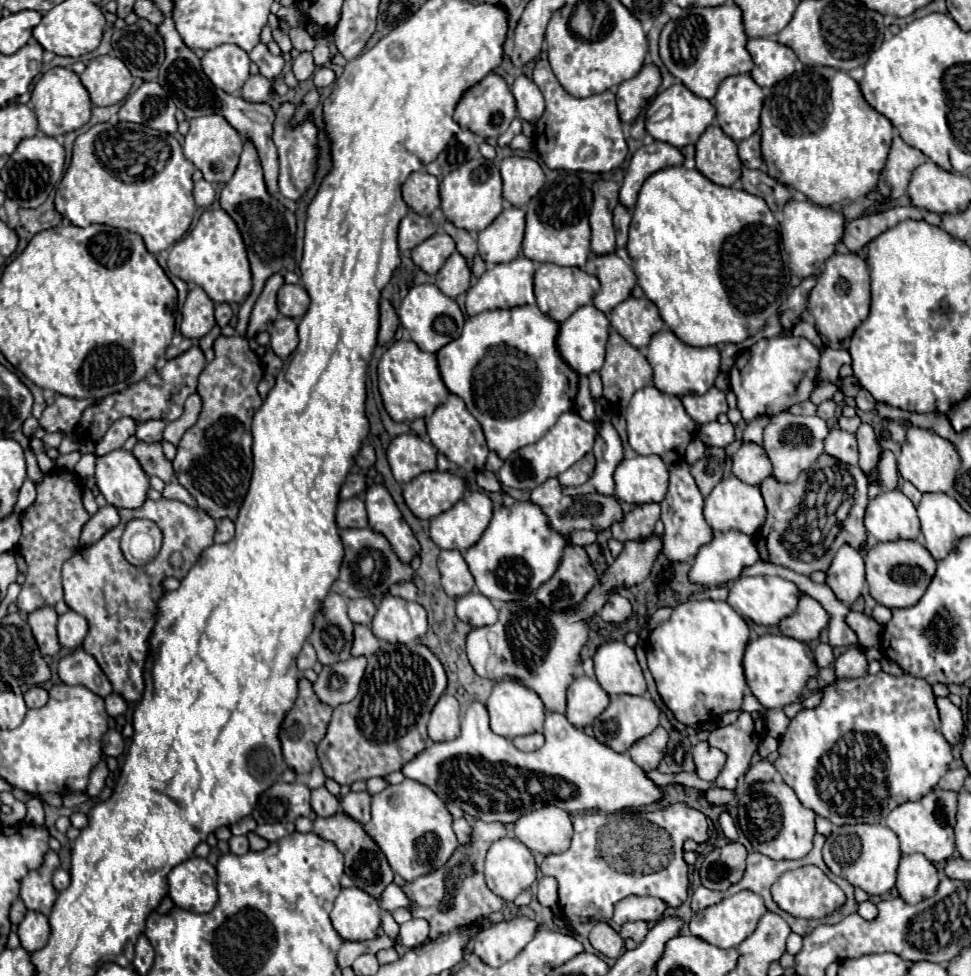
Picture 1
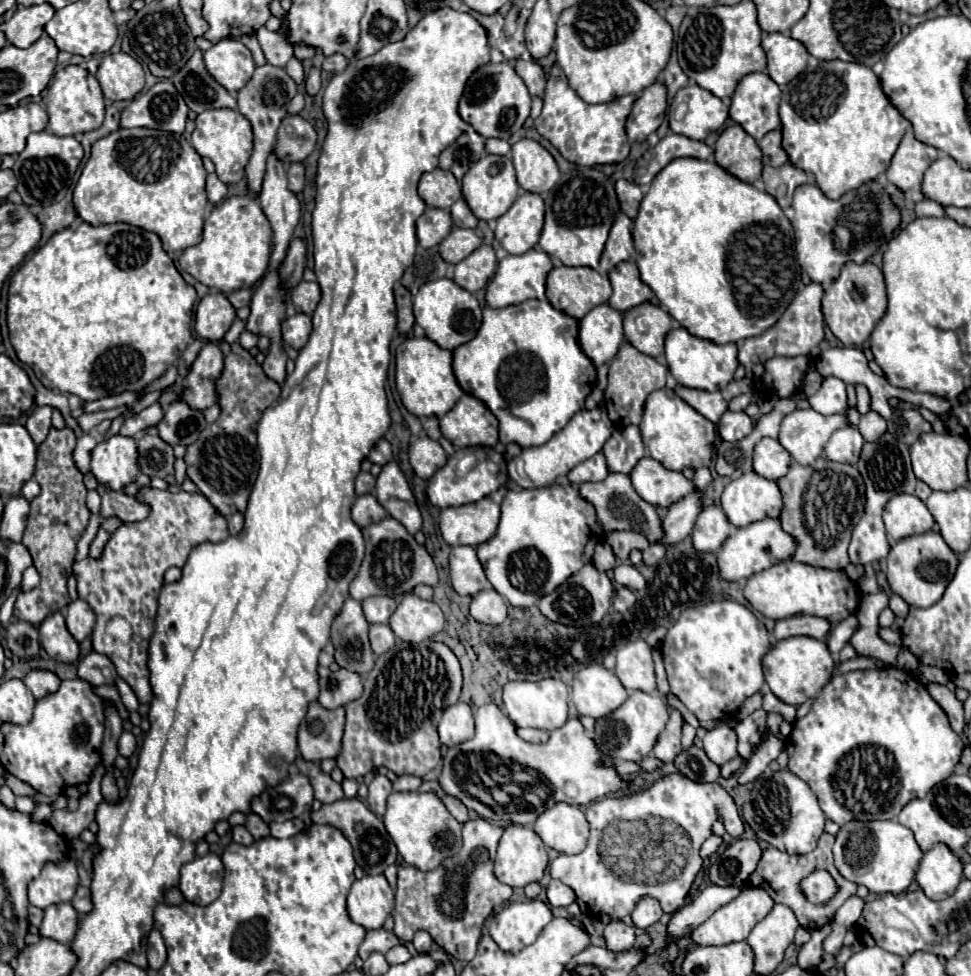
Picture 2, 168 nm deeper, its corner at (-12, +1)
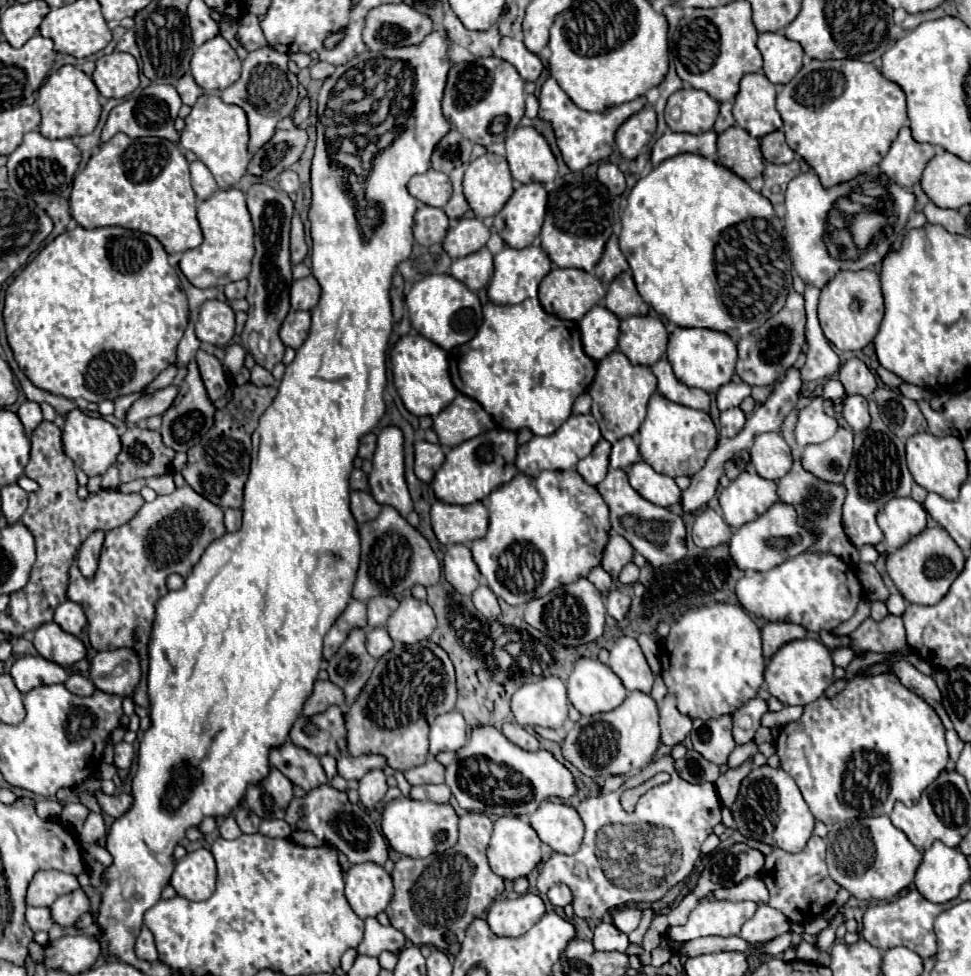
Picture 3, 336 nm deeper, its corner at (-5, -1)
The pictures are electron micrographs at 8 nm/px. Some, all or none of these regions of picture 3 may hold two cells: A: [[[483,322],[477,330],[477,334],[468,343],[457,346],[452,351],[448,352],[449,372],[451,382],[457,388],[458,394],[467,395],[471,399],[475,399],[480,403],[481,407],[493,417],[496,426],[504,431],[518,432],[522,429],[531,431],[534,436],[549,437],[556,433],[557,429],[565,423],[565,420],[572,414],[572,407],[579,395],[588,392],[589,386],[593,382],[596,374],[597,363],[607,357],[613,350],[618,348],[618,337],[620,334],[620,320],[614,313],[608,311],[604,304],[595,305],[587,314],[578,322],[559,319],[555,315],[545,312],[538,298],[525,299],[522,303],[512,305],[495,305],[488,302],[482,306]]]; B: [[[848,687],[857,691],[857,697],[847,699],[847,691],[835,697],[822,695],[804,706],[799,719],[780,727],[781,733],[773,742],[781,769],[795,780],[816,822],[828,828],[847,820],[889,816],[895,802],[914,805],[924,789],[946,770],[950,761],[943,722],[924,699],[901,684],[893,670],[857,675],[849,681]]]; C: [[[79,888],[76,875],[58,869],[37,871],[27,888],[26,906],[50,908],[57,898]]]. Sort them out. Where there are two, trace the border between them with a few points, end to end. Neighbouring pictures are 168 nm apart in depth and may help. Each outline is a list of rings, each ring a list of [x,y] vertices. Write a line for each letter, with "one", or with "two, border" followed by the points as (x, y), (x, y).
A: two, border (578, 322), (582, 349), (596, 363)
B: one
C: one

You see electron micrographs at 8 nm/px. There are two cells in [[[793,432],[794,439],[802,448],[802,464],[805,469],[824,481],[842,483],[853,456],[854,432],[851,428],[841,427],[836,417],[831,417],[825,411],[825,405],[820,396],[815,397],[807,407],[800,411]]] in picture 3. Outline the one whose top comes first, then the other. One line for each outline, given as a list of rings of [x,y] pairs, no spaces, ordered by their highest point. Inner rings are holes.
[[[815,397],[807,407],[800,411],[793,427],[794,439],[799,447],[823,443],[837,431],[839,422],[835,416],[825,411],[823,399]]]
[[[839,426],[827,441],[802,447],[802,464],[819,479],[842,483],[853,451],[854,432],[851,428]]]

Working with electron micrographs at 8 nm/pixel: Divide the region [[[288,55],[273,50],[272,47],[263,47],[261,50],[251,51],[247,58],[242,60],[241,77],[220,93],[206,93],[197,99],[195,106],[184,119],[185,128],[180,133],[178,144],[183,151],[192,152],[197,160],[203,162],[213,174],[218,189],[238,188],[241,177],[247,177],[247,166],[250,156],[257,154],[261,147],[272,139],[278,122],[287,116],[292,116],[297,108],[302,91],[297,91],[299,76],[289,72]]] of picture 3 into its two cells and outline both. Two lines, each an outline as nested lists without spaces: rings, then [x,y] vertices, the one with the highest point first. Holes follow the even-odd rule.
[[[263,47],[261,50],[251,51],[247,58],[242,60],[241,77],[239,80],[218,93],[220,99],[230,105],[237,105],[245,111],[249,129],[249,153],[257,154],[261,147],[272,139],[278,122],[287,116],[292,116],[297,108],[302,91],[297,91],[299,76],[289,72],[288,55],[273,50],[272,47]]]
[[[206,93],[197,99],[186,116],[185,128],[178,144],[183,151],[192,152],[213,174],[218,189],[238,188],[241,177],[247,177],[250,156],[248,150],[249,129],[245,111],[237,105],[223,102],[217,93]]]

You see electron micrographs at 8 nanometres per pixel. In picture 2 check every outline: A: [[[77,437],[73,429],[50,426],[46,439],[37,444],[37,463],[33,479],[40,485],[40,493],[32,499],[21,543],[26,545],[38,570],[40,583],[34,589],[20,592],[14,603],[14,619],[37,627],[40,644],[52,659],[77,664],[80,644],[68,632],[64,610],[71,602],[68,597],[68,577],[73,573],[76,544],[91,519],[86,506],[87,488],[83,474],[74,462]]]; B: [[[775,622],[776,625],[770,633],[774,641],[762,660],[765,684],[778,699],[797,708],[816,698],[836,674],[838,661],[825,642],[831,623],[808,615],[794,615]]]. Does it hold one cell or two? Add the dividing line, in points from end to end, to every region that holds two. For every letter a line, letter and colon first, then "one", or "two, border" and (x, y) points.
A: two, border (63, 612), (52, 612), (38, 627)
B: two, border (774, 641), (795, 635), (811, 636), (824, 641)

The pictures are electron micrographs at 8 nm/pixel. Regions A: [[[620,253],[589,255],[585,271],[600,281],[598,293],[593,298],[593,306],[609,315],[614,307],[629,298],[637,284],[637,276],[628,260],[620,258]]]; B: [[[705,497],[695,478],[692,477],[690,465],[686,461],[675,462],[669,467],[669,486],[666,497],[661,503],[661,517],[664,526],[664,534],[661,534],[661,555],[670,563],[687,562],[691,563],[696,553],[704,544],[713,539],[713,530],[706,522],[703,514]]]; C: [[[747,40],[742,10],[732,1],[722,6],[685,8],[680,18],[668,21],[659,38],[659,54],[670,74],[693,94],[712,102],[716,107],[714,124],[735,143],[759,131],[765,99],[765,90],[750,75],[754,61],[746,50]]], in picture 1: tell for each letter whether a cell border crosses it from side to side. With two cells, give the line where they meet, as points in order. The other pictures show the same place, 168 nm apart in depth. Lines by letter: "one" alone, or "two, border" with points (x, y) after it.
A: one
B: one
C: two, border (749, 73), (728, 75), (717, 86), (711, 101)

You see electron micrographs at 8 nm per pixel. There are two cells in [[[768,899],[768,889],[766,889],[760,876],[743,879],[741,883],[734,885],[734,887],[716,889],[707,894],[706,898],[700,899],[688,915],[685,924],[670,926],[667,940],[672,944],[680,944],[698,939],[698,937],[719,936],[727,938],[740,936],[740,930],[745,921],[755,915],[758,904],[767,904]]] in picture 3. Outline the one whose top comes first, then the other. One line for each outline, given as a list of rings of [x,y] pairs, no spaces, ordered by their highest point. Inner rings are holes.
[[[760,876],[746,878],[734,887],[716,889],[715,891],[706,895],[706,899],[713,899],[716,901],[753,901],[758,904],[766,903],[769,899],[769,892],[766,889],[763,880]]]
[[[700,899],[688,915],[686,923],[670,926],[667,940],[672,944],[698,939],[698,937],[740,936],[741,927],[757,912],[758,903],[753,901],[716,901]]]

